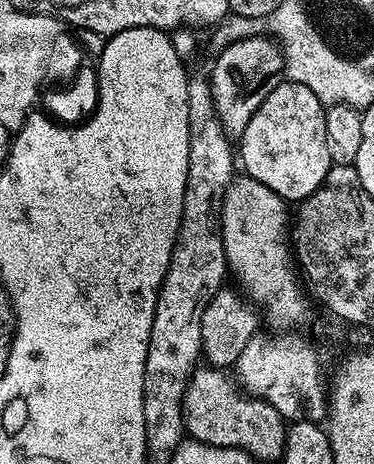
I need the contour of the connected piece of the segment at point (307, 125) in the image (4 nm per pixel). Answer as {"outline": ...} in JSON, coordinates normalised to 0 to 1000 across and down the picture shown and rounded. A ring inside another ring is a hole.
{"outline":[[[775,175],[746,177],[730,192],[730,200],[709,209],[687,244],[676,244],[636,310],[634,325],[644,336],[644,360],[650,351],[647,366],[674,386],[698,390],[698,399],[714,399],[719,407],[730,407],[730,416],[741,416],[757,429],[770,433],[824,429],[853,405],[858,390],[869,390],[874,366],[888,358],[872,313],[869,265],[869,228],[837,205],[832,192]]]}

